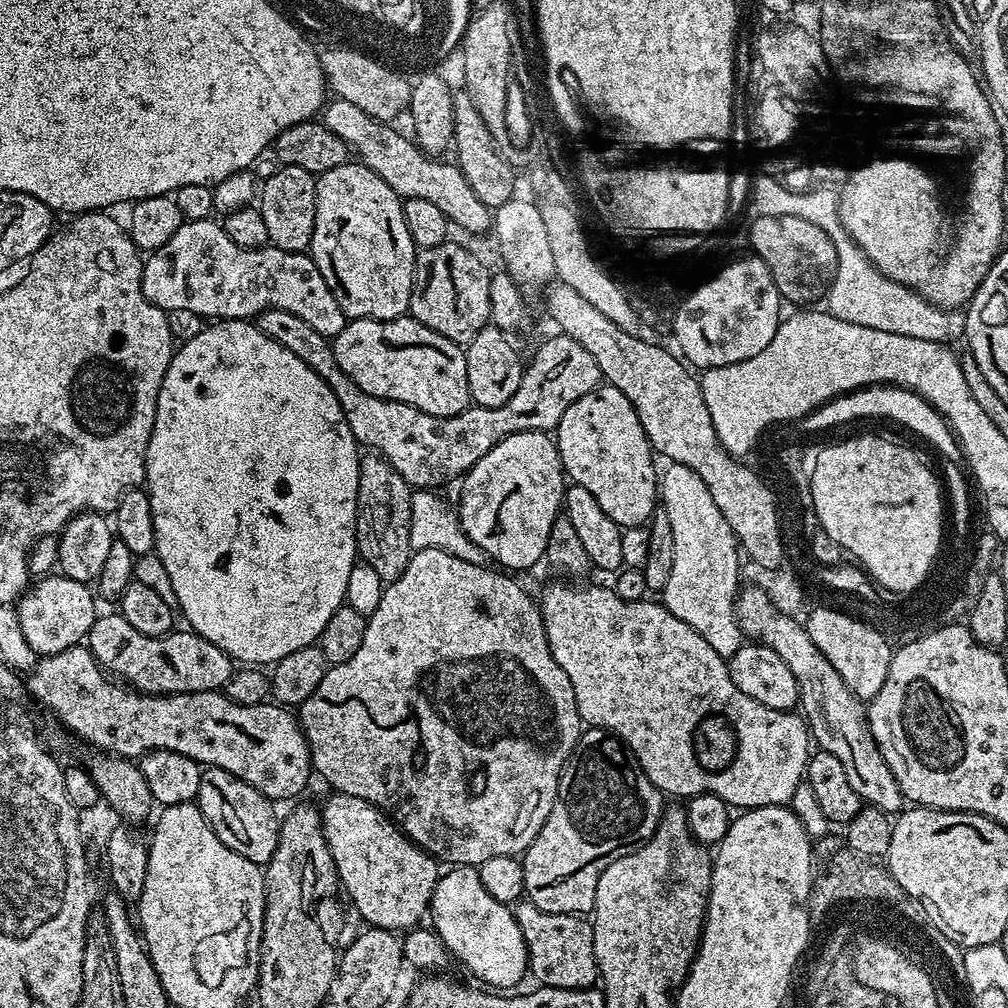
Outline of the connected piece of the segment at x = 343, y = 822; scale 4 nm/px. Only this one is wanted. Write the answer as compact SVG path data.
M341 792L329 797L324 804L324 809L321 807L318 812L320 829L324 831L324 837L336 867L339 887L341 889L344 887L345 894L352 899L350 904L355 915L361 921L364 919L365 925L384 928L386 931L397 934L417 927L423 921L420 919L423 916L425 919L429 915L434 886L442 875L441 869L436 869L438 867L436 857L408 839L387 815L369 800L354 798Z

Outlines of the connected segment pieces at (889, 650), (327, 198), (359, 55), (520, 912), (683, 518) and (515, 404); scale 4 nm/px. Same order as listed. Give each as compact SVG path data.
M836 608L814 609L806 619L806 627L814 646L826 654L826 662L842 674L842 682L850 686L852 693L865 702L873 700L878 690L882 690L882 682L886 682L886 674L890 670L894 648L888 639L864 620L852 614L847 616Z
M349 162L342 166L334 166L334 170L326 170L316 176L316 209L314 210L314 230L312 231L310 255L318 266L322 278L326 278L326 286L330 286L338 306L342 306L345 317L353 320L393 320L405 315L408 312L408 303L412 293L417 251L416 243L410 238L410 230L406 230L402 197L394 190L390 190L390 186L386 182L382 182L382 178L378 178L378 174L374 174L374 170L370 170L365 164L359 162Z
M325 47L320 52L320 65L324 71L327 87L333 97L358 106L372 120L381 122L395 121L400 111L407 109L412 102L412 84L399 71L380 63L373 56L364 52L335 52L331 47Z
M527 902L515 905L516 922L528 951L528 970L537 985L546 988L591 988L597 983L594 934L591 923L580 916L550 914Z
M669 463L667 467L658 480L658 500L662 505L662 512L664 508L665 518L668 519L668 528L672 531L672 565L664 580L662 603L670 610L670 614L674 614L674 618L682 618L686 626L702 634L702 638L706 638L706 642L714 646L717 654L729 658L746 640L744 633L740 631L740 623L736 620L736 593L742 587L742 549L730 522L722 518L722 510L718 510L706 482L702 482L702 478L685 464Z
M268 308L255 317L254 323L258 330L262 330L262 334L266 334L266 338L274 338L274 342L278 342L278 346L286 346L286 350L290 350L290 354L298 354L298 358L302 358L302 362L306 362L306 366L310 366L310 370L314 370L314 374L318 374L318 378L322 378L322 382L326 382L326 386L330 386L330 390L334 390L334 398L338 398L338 406L342 406L342 414L354 434L357 445L383 456L385 462L389 463L405 482L416 490L432 490L437 487L435 484L439 480L448 480L451 476L463 477L464 473L474 466L474 462L478 462L478 458L482 458L482 454L486 454L486 450L498 446L498 442L502 442L502 438L506 438L510 434L519 432L551 433L558 426L562 414L566 414L566 410L571 404L578 402L578 398L582 394L601 387L602 384L598 362L594 362L590 350L586 350L578 342L574 342L574 338L555 334L556 336L550 337L533 354L532 361L527 361L522 374L522 382L518 382L518 390L514 390L510 402L506 402L501 408L469 406L465 412L459 412L457 416L431 416L414 406L406 406L402 402L383 400L374 394L366 394L366 390L359 388L345 374L342 366L338 366L332 353L331 343L326 337L318 334L318 330L314 330L314 326L308 325L304 319L298 318L298 314L290 314L290 310Z

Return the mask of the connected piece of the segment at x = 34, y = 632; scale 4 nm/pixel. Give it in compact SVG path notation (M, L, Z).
M63 574L55 575L44 576L37 584L35 581L15 605L18 622L22 624L22 634L26 634L26 642L30 642L40 658L79 645L87 637L98 615L97 597L89 585L71 580Z

